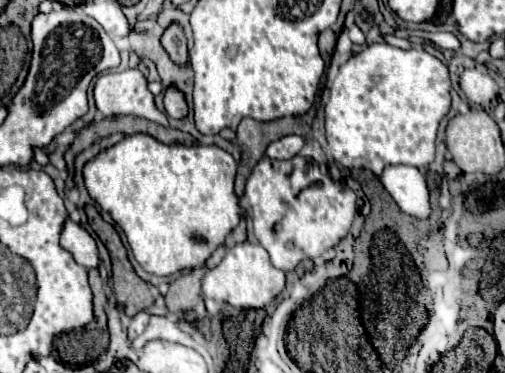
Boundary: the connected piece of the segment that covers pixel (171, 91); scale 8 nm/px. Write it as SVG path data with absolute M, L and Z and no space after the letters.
M168 86L164 90L164 108L166 108L166 114L170 118L186 118L188 116L188 104L186 104L186 98L184 98L184 92L176 86Z

